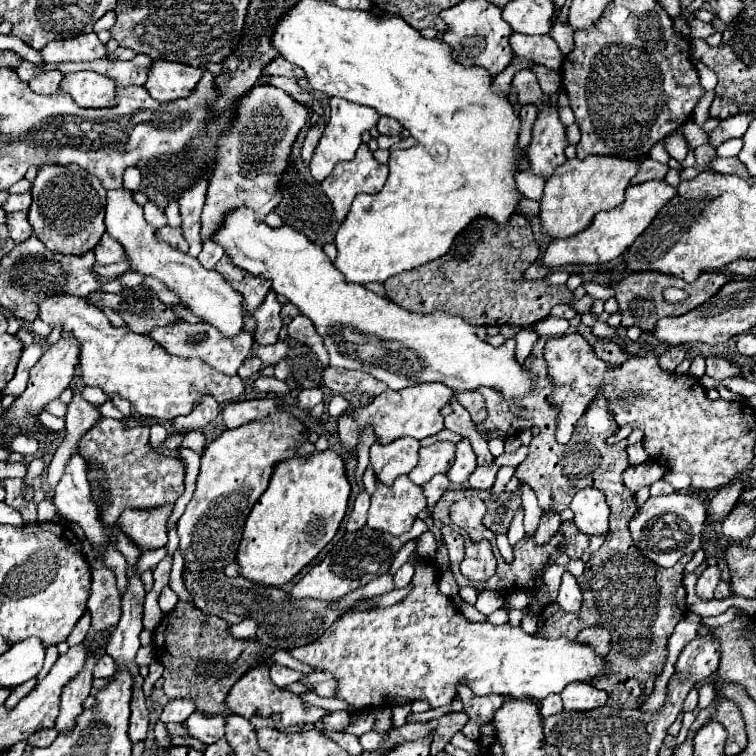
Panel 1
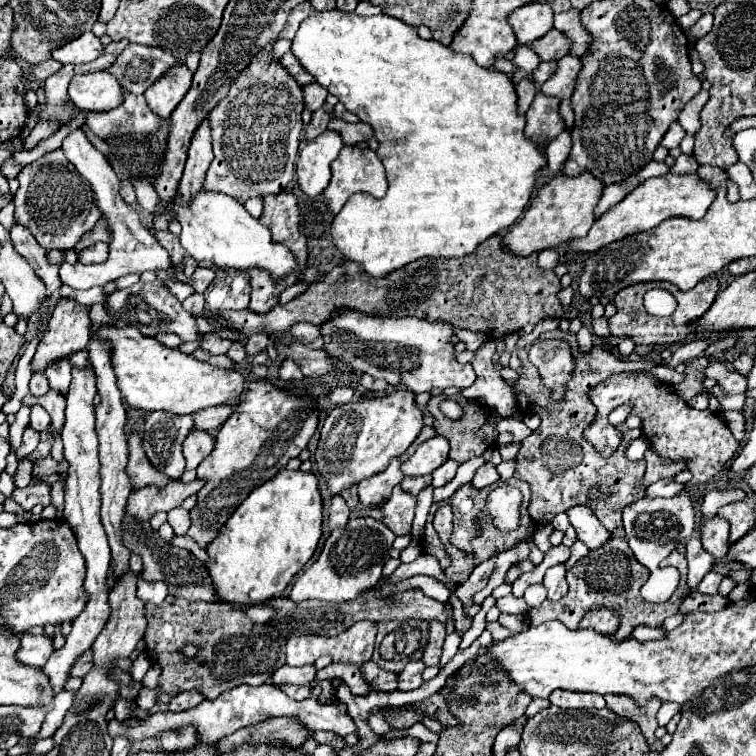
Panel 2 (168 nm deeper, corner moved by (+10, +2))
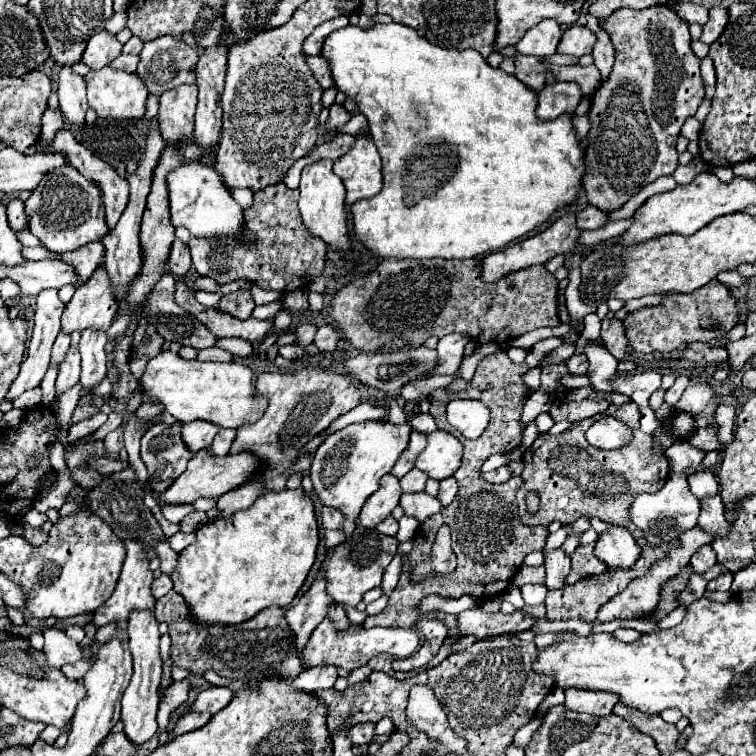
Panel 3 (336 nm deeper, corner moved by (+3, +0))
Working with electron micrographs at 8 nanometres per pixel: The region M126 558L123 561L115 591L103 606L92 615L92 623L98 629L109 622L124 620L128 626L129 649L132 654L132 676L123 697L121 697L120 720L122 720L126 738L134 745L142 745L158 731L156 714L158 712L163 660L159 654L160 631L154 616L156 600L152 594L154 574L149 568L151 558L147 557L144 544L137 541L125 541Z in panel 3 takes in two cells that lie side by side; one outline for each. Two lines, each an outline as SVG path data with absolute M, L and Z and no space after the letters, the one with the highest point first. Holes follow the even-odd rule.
M125 541L126 558L123 561L122 570L120 572L115 591L109 597L109 600L103 606L97 608L92 615L92 623L98 629L109 622L125 622L129 621L132 612L135 611L148 611L155 612L156 600L152 594L152 582L154 581L154 574L149 568L149 561L151 558L147 557L146 548L144 544L137 541Z
M135 611L127 623L129 649L132 654L132 676L123 697L121 697L120 720L122 720L126 738L134 745L142 745L158 731L156 714L158 712L163 660L159 654L160 631L154 613Z

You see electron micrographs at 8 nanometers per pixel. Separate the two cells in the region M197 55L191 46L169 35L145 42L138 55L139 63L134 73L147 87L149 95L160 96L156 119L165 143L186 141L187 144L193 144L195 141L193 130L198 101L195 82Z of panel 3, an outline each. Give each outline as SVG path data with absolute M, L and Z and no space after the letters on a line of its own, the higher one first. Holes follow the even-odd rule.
M161 36L156 40L144 43L140 54L139 63L134 72L141 82L147 87L149 95L160 96L167 90L177 86L194 84L195 66L197 66L195 51L183 41L176 40L173 36Z
M197 84L177 86L172 90L167 90L159 97L159 110L156 116L160 126L160 134L165 143L186 141L193 144L194 117L198 101Z

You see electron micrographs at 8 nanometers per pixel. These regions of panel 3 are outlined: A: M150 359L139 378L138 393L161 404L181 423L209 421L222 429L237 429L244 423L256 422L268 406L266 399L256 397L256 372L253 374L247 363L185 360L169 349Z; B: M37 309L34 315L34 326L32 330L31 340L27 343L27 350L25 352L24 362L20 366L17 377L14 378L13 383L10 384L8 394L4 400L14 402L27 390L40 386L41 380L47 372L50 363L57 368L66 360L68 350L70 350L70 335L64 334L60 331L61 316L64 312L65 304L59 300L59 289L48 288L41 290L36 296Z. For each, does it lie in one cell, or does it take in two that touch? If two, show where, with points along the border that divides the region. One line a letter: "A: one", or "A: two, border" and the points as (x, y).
A: one
B: two, border (59, 330), (49, 351), (50, 362)

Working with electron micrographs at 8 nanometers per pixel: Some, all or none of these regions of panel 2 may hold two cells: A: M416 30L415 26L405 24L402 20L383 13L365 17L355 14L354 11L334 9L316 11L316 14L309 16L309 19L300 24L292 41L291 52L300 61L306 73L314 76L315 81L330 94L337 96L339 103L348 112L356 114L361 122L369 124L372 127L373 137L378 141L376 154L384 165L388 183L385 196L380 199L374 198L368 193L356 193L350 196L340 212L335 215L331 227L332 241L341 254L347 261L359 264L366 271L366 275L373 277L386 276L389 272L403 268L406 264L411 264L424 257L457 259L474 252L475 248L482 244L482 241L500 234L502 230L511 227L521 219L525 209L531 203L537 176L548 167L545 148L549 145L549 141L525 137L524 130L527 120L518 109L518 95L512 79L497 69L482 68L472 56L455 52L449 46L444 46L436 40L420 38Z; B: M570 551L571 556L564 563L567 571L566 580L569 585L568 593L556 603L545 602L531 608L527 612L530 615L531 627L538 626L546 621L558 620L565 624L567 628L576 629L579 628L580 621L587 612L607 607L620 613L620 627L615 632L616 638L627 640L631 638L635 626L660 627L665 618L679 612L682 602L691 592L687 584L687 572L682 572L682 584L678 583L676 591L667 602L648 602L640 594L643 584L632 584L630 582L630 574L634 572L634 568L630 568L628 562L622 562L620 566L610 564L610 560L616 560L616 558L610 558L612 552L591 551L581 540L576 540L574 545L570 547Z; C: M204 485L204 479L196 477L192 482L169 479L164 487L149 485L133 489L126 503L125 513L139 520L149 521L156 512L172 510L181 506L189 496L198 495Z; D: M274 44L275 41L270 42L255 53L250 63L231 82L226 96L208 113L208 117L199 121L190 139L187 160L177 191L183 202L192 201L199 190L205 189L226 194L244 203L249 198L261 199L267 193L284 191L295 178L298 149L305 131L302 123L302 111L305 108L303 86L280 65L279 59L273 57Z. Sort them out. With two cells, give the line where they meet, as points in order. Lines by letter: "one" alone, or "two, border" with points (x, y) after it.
A: one
B: two, border (591, 551), (578, 561), (566, 570)
C: one
D: two, border (208, 116), (212, 158), (204, 175), (203, 188)

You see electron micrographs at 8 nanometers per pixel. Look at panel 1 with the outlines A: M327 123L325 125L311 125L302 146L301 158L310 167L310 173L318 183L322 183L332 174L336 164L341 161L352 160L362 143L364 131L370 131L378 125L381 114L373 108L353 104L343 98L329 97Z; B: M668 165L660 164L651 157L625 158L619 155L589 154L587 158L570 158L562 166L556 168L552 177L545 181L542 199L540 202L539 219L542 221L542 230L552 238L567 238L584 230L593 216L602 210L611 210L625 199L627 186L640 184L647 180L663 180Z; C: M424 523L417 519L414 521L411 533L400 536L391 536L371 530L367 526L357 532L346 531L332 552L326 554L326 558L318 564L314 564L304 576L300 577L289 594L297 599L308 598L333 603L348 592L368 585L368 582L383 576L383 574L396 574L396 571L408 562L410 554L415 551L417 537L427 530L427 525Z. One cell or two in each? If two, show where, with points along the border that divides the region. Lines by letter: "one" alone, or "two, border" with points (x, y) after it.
A: two, border (325, 125), (319, 141), (312, 152), (309, 164)
B: two, border (647, 157), (629, 181), (630, 184)
C: two, border (416, 539), (410, 539), (393, 556), (387, 569), (388, 572)

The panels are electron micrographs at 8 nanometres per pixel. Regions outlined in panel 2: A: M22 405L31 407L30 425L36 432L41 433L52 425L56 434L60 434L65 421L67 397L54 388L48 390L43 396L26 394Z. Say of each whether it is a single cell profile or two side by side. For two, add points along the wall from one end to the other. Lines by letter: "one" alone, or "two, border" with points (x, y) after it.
A: two, border (31, 407), (36, 404), (40, 405), (49, 415), (51, 424)

